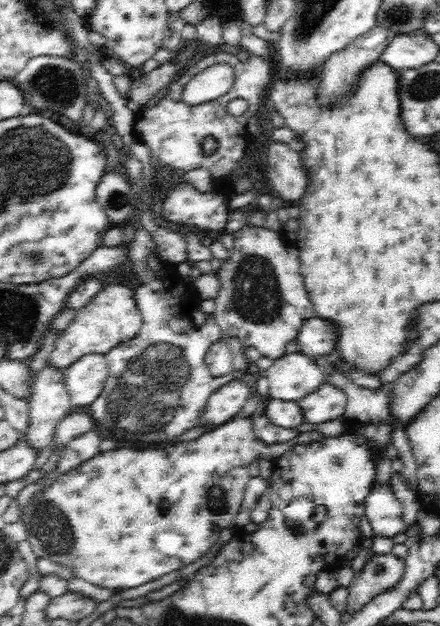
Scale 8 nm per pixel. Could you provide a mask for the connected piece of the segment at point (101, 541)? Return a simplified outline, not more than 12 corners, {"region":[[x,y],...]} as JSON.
{"region":[[234,416],[110,450],[23,503],[38,558],[104,588],[232,534],[266,446]]}

